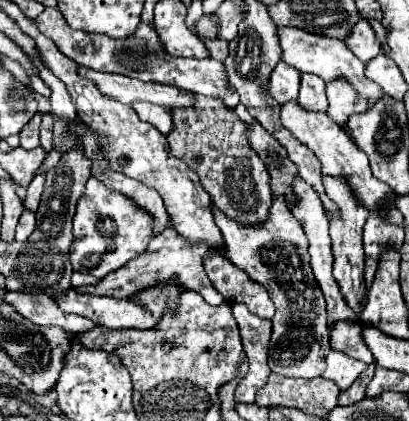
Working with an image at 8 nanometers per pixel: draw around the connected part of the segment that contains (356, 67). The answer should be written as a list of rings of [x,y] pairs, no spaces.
[[[278,27],[278,39],[280,39],[280,47],[282,47],[282,61],[288,63],[290,67],[296,67],[298,71],[306,71],[306,73],[314,73],[318,77],[322,77],[324,81],[334,81],[340,77],[346,77],[354,89],[370,99],[372,103],[382,97],[382,89],[376,83],[370,83],[370,79],[366,79],[364,75],[364,63],[360,59],[356,59],[356,55],[338,39],[326,39],[326,35],[310,35],[308,31],[298,31],[296,27]]]

